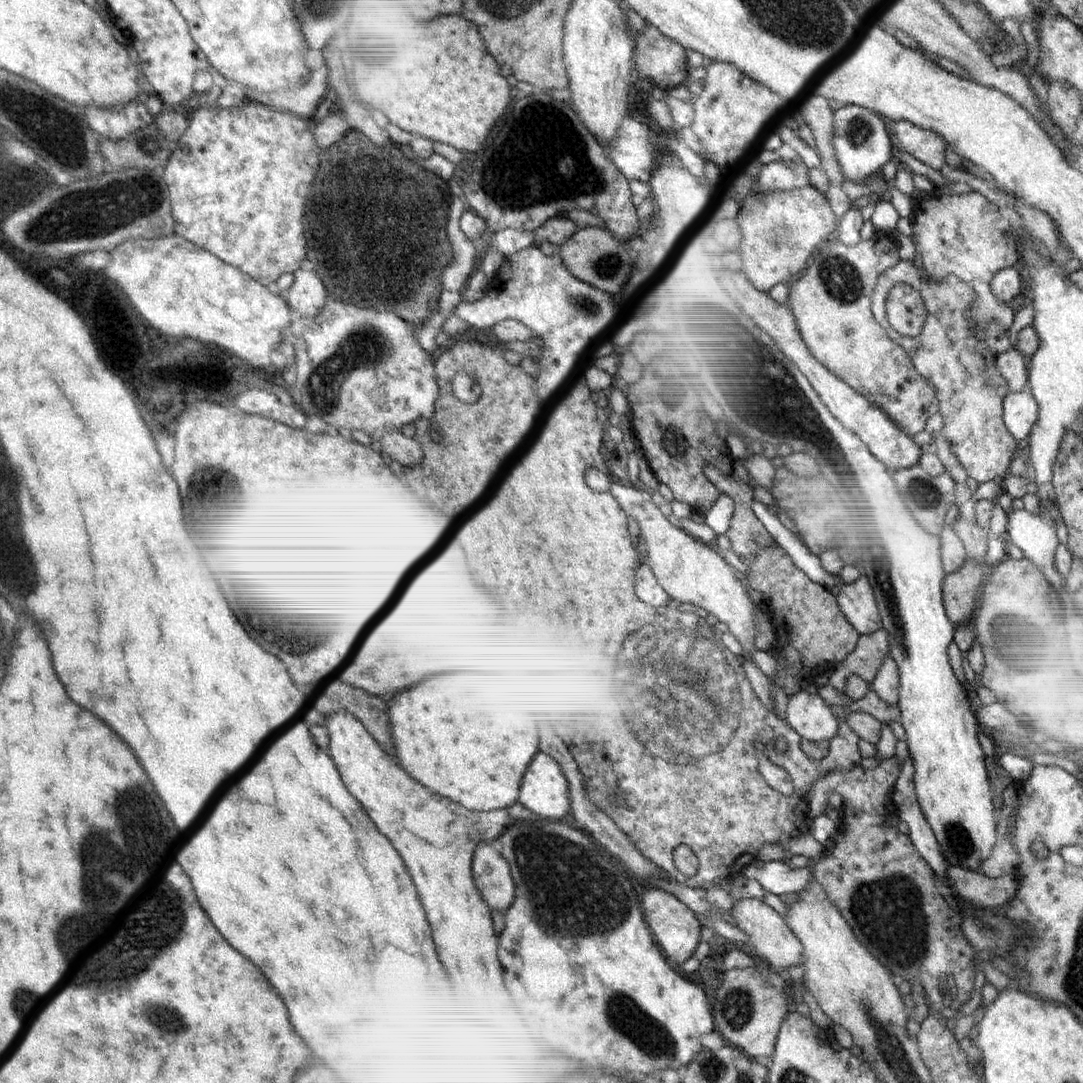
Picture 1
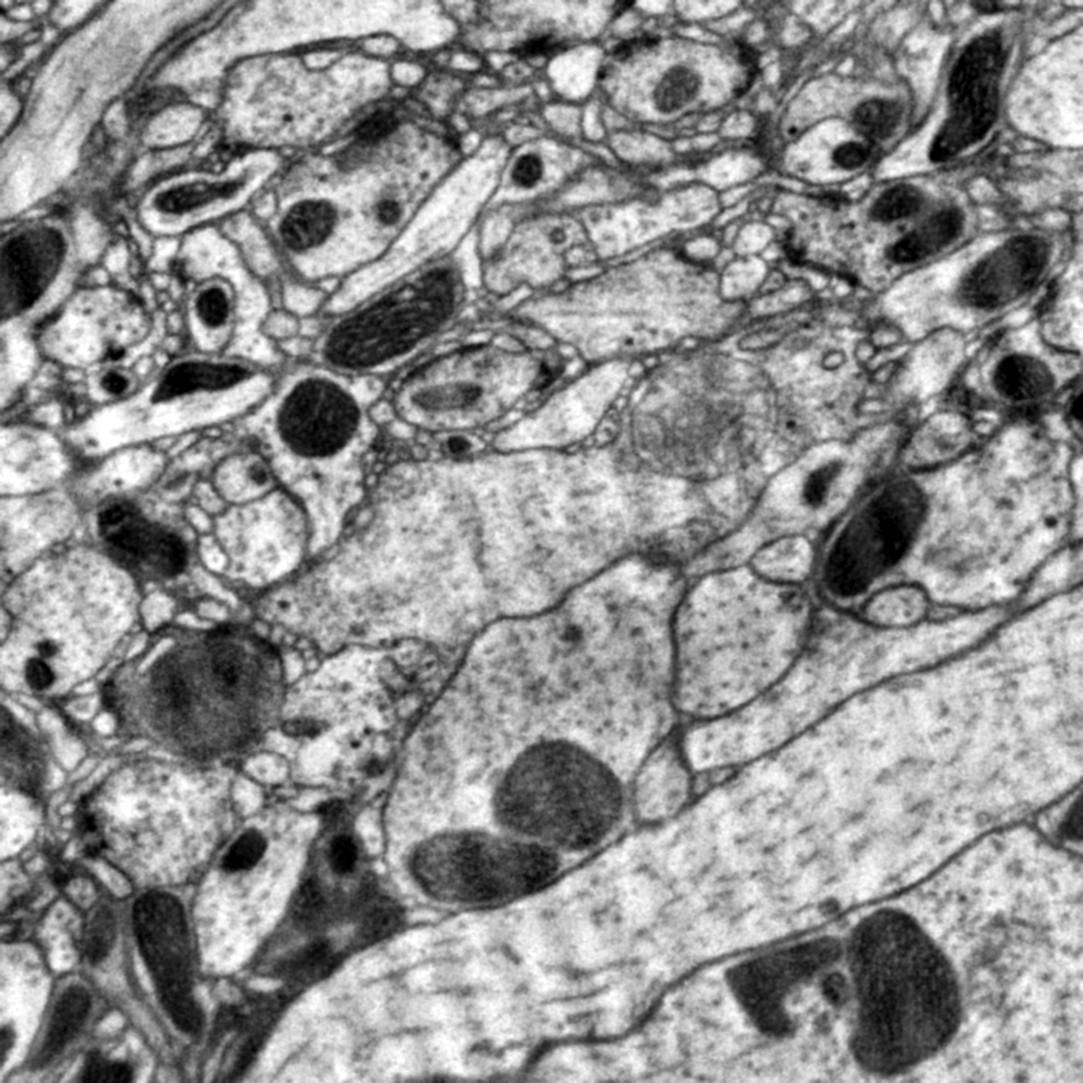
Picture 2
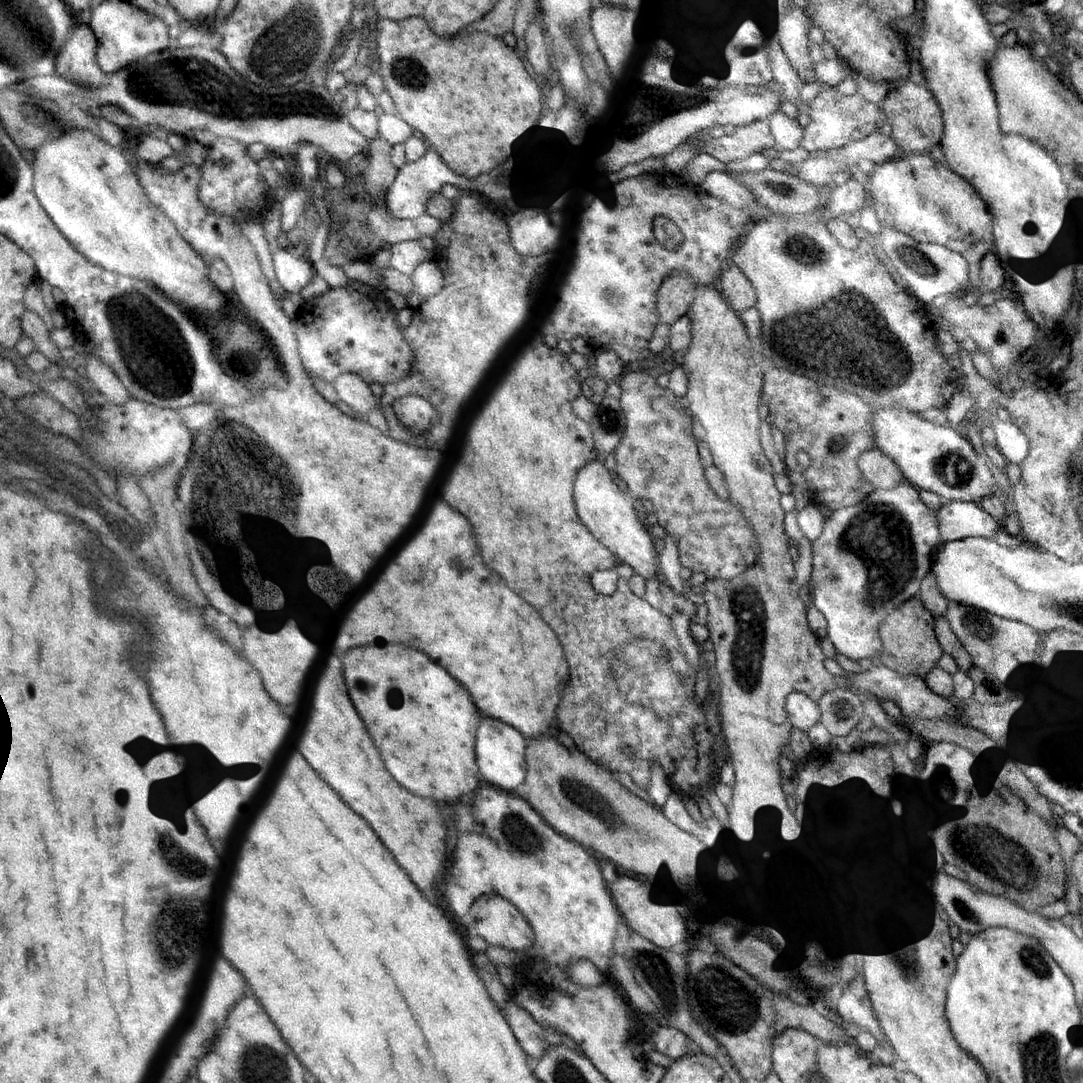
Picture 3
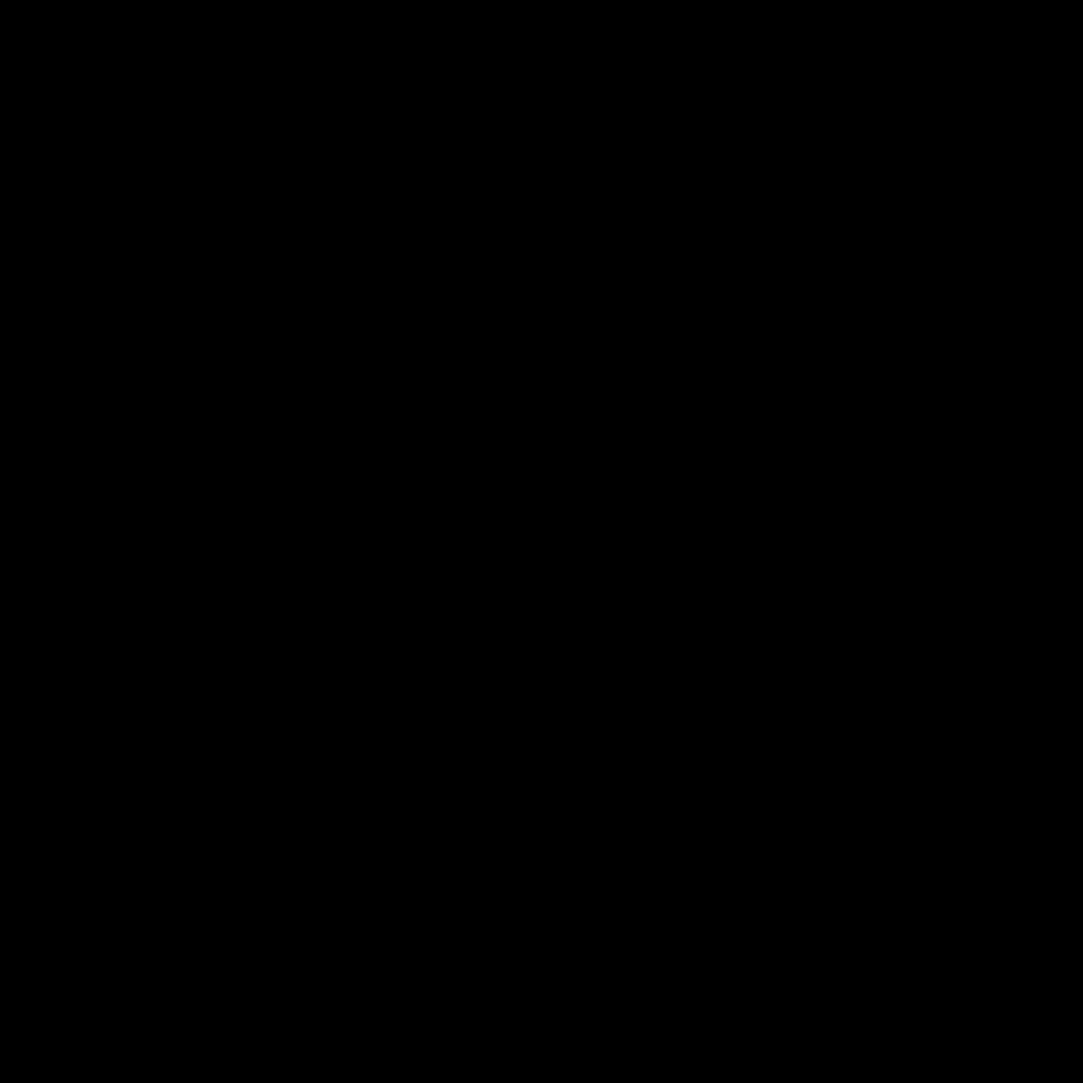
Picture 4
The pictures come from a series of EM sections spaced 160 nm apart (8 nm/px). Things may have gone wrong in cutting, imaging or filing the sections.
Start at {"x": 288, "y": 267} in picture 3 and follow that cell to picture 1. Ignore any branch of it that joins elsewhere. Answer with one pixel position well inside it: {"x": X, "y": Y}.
{"x": 306, "y": 297}

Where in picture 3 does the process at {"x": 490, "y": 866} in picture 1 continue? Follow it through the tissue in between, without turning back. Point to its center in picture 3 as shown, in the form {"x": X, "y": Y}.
{"x": 502, "y": 926}

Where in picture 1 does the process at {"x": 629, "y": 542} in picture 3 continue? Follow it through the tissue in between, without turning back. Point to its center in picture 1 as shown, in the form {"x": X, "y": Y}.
{"x": 689, "y": 571}

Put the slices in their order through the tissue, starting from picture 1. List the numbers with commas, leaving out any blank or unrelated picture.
1, 2, 3

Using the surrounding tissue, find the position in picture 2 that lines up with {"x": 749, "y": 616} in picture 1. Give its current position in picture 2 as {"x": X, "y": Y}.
{"x": 639, "y": 334}

